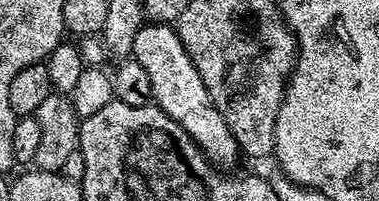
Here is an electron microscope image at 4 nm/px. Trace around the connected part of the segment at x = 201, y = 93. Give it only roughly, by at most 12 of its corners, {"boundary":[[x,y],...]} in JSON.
{"boundary":[[144,23],[133,59],[153,100],[208,161],[239,143],[171,24]]}

